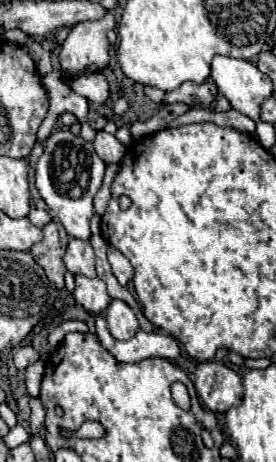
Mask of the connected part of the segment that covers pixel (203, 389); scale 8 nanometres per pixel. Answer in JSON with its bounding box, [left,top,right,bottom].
[194,362,242,413]

